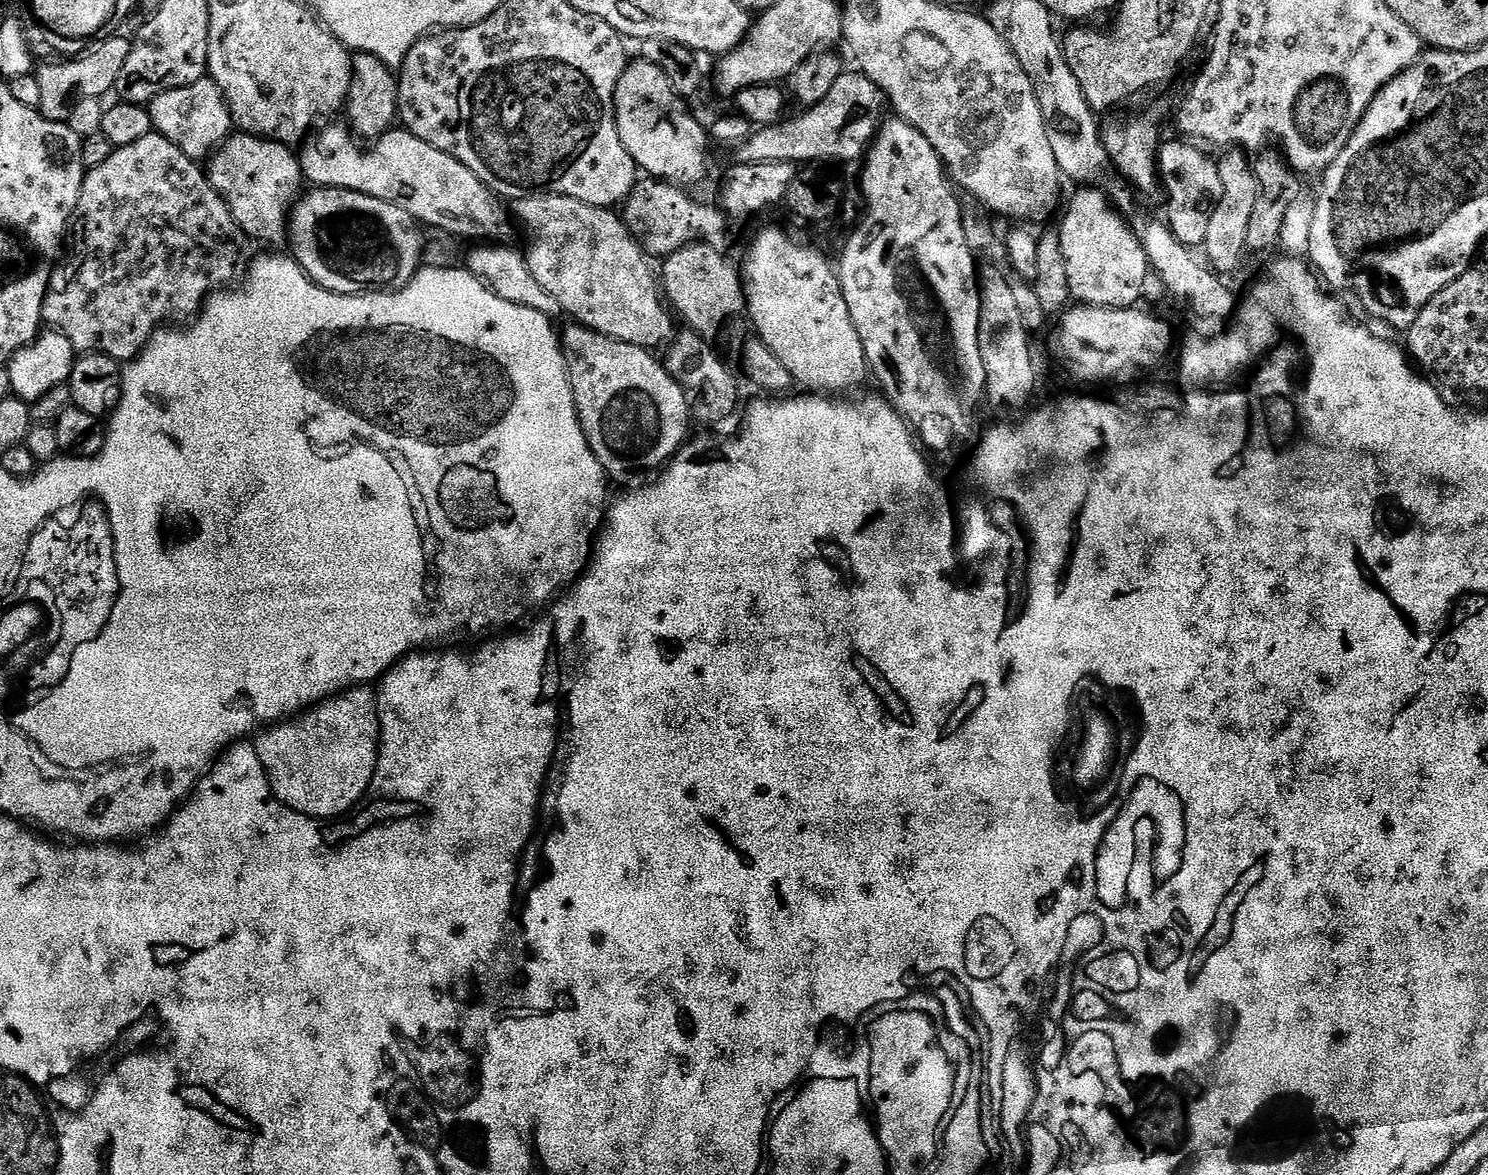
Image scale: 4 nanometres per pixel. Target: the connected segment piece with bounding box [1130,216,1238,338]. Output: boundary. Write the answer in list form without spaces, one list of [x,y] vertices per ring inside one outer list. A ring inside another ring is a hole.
[[[1136,216],[1131,217],[1130,224],[1144,247],[1151,271],[1160,275],[1160,280],[1168,287],[1169,294],[1188,311],[1188,320],[1196,331],[1193,333],[1204,338],[1221,335],[1233,319],[1238,307],[1238,296],[1223,284],[1225,281],[1210,265],[1208,257],[1195,247],[1180,244],[1163,219]]]

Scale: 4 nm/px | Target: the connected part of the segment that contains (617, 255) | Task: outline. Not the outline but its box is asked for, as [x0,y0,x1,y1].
[514,194,674,350]

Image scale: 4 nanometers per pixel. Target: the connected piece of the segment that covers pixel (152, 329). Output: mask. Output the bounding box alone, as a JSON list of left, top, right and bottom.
[42,130,250,362]

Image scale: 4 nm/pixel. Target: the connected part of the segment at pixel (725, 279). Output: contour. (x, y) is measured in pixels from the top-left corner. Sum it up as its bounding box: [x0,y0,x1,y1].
[660,242,746,338]

